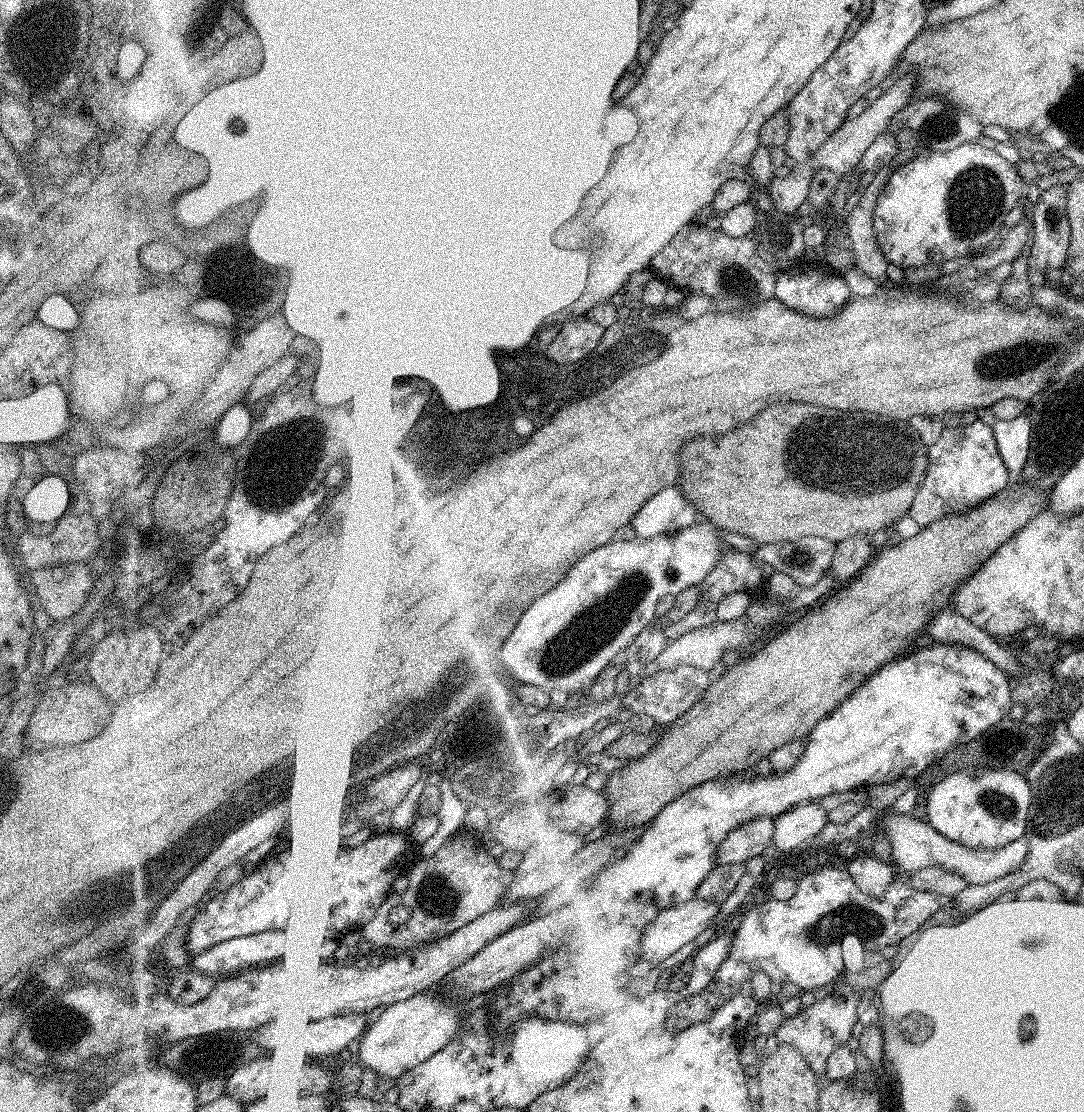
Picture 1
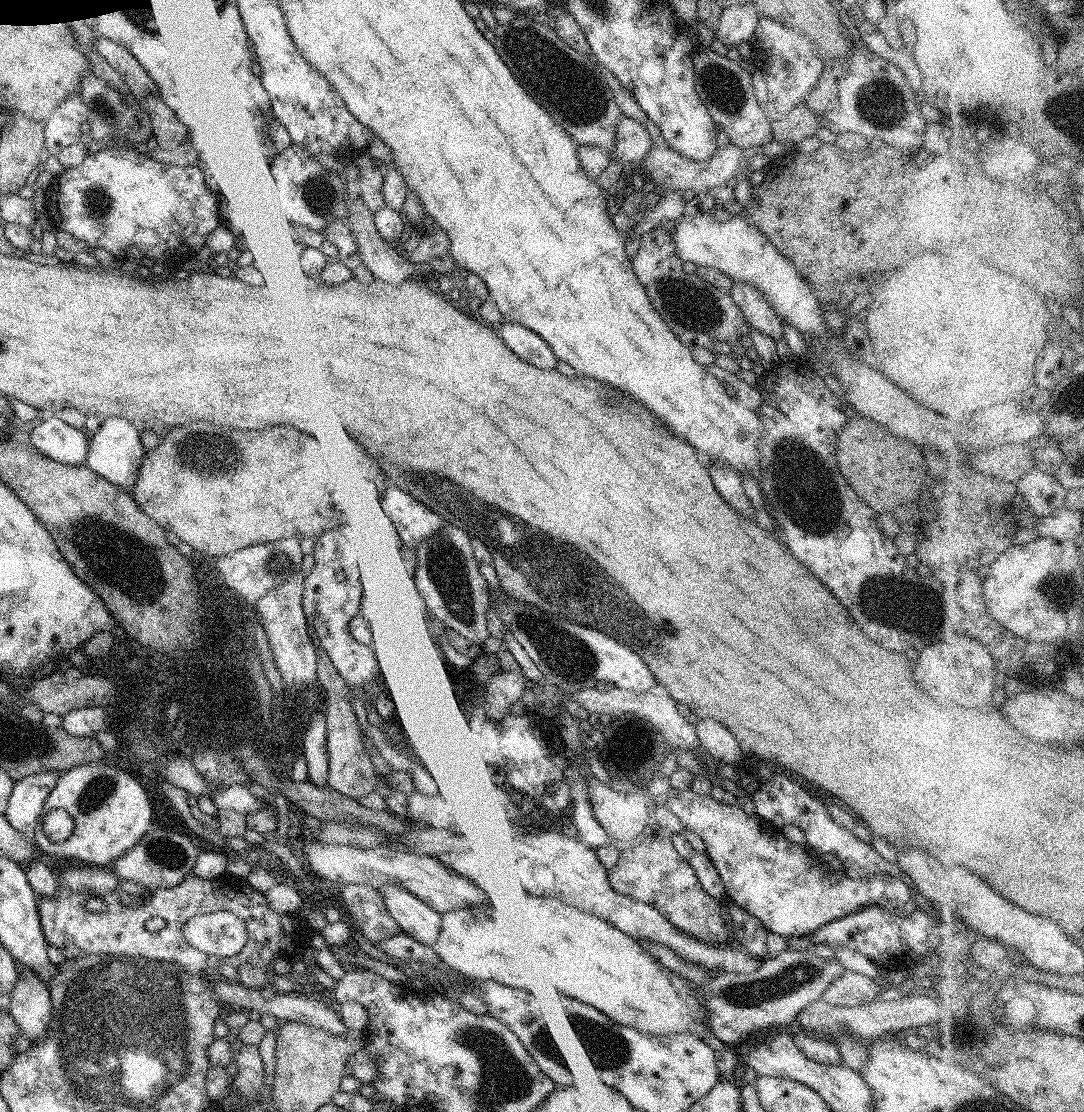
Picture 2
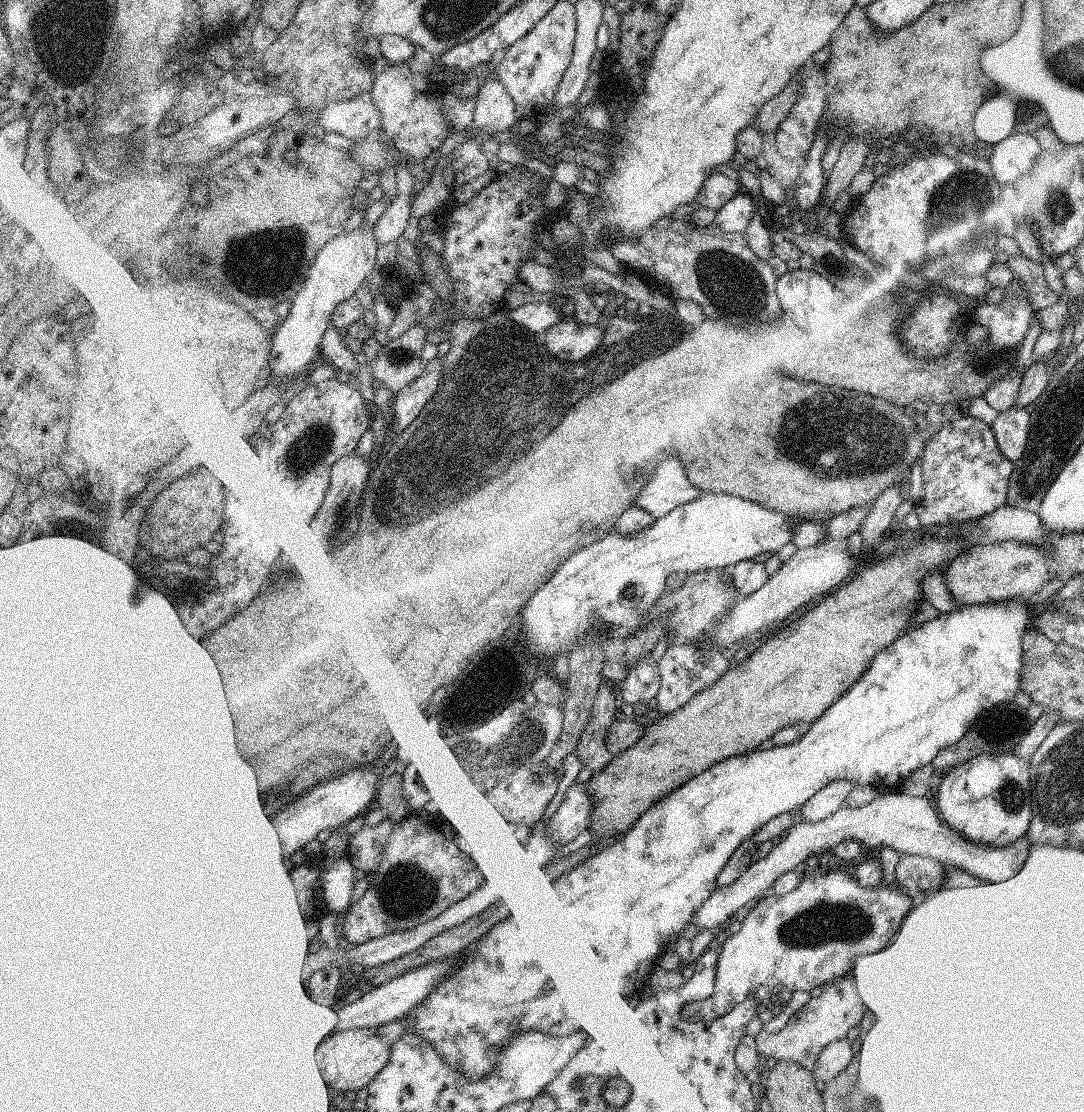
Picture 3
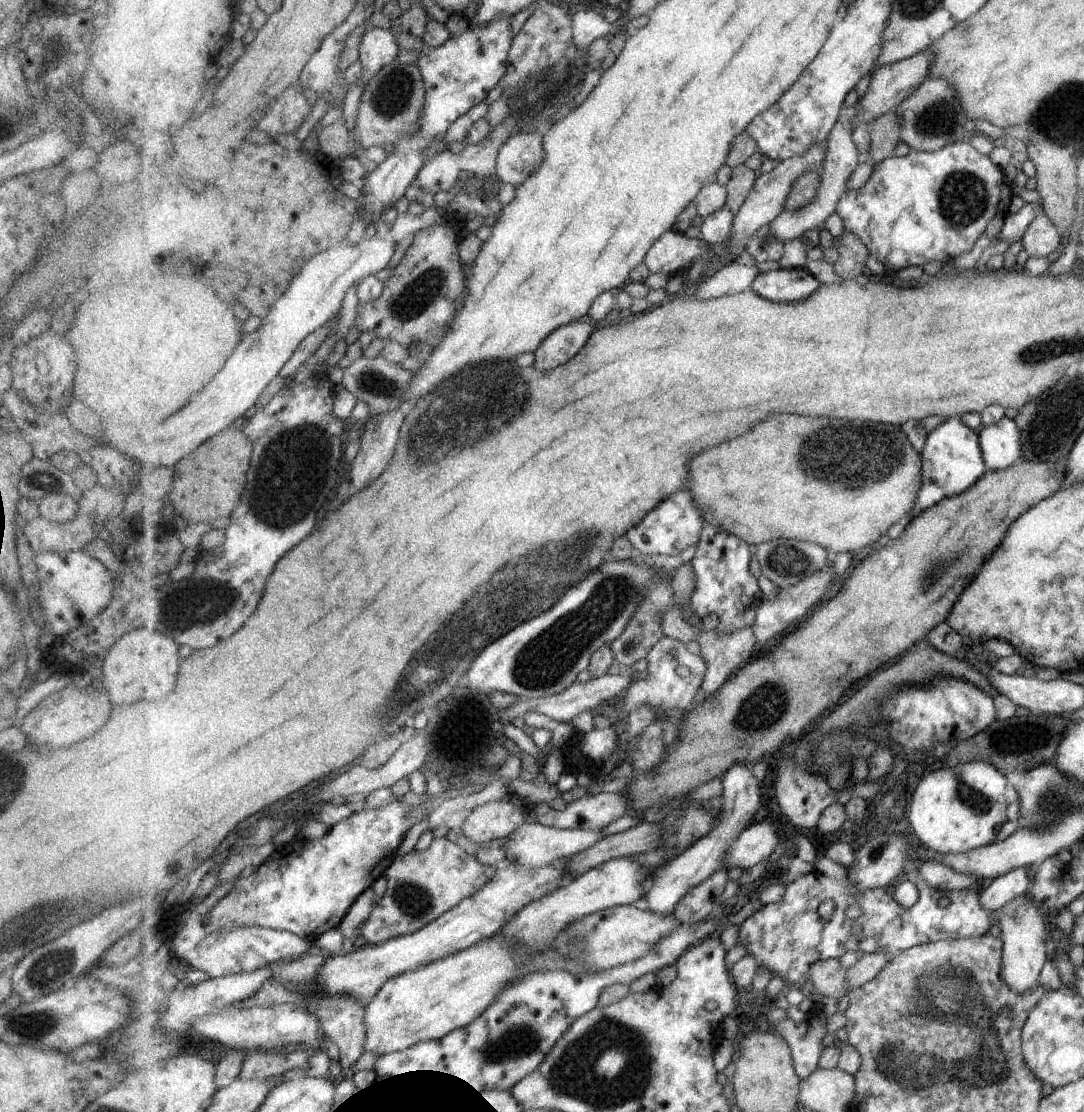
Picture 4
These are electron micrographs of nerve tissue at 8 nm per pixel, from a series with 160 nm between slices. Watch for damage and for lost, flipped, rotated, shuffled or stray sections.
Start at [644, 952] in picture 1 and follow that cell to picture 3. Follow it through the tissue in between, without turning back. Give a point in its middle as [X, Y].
[910, 825]

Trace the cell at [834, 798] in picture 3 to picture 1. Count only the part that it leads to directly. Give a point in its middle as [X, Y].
[806, 822]

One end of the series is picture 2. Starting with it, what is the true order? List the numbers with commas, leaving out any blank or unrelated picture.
2, 4, 1, 3

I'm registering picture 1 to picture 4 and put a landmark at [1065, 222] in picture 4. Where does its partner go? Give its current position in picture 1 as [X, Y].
[1081, 218]

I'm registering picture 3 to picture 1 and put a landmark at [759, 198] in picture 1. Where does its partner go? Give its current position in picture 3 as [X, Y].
[747, 198]

